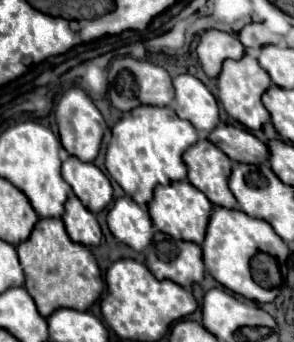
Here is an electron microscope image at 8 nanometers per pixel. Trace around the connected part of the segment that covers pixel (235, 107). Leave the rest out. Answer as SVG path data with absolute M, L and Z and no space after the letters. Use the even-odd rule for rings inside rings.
M244 54L240 60L226 60L224 62L222 72L218 76L218 98L220 98L228 116L238 120L248 130L258 130L258 128L262 128L264 122L270 120L268 110L260 102L260 96L266 92L268 86L270 86L268 72L258 64L256 58Z

